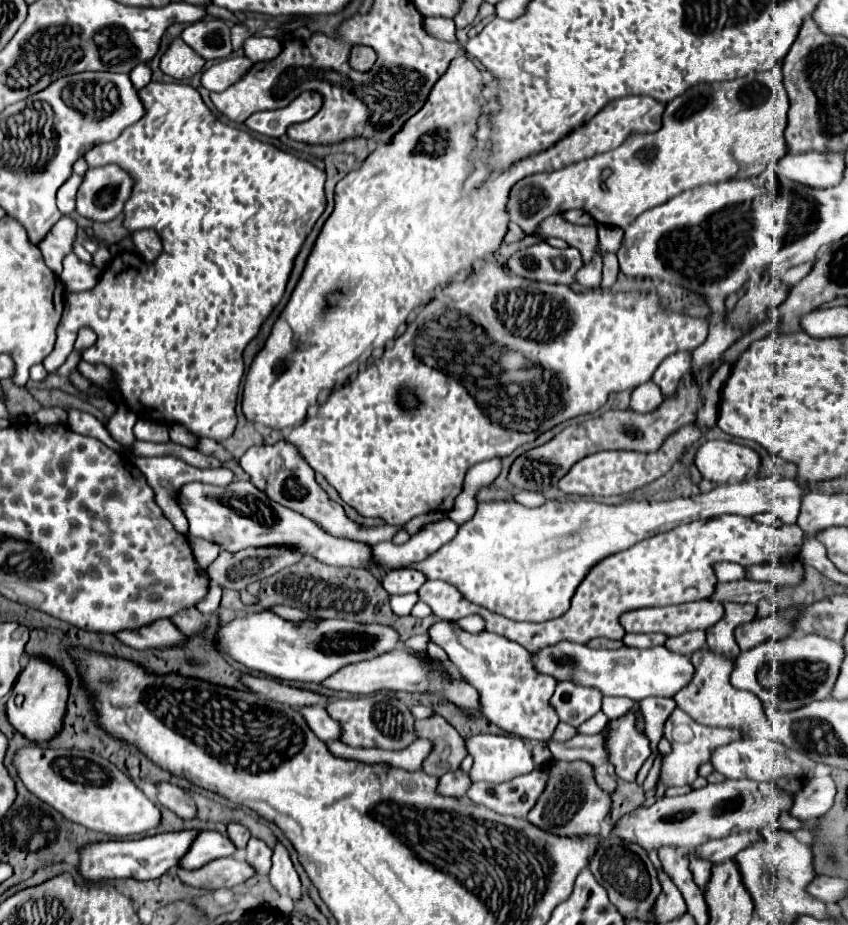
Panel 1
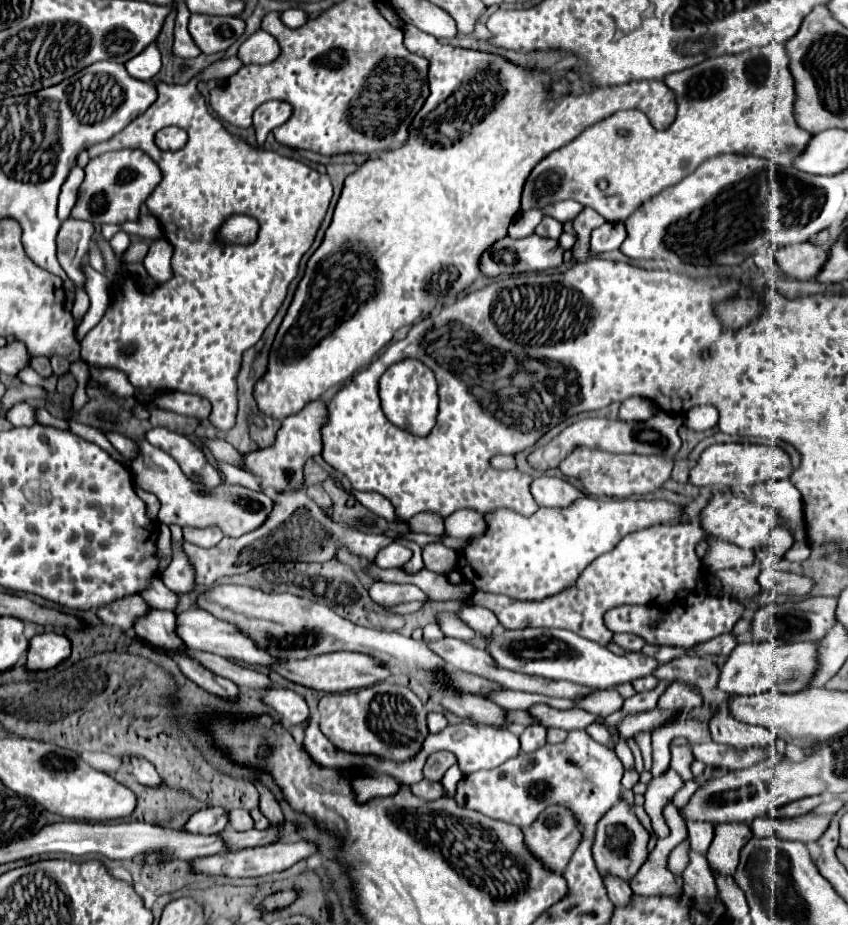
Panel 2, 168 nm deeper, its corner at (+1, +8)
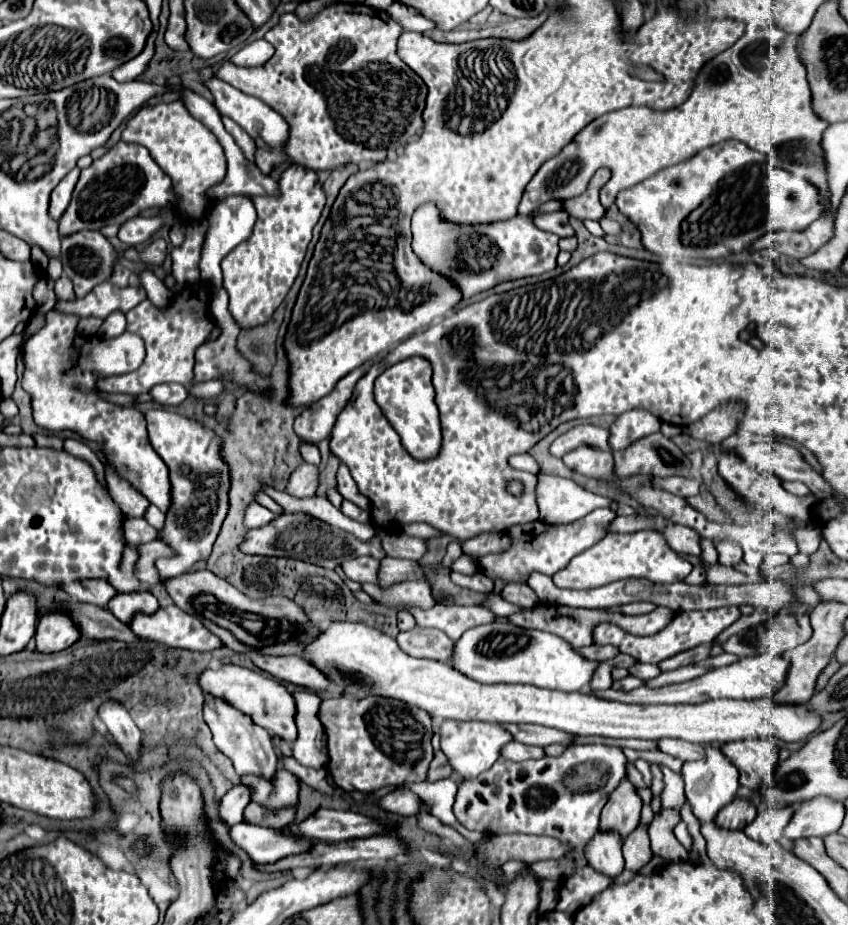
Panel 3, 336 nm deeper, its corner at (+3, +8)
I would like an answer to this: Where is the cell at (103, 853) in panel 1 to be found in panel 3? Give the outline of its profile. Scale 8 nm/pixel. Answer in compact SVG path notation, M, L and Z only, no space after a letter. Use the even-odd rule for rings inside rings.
M233 786L219 802L219 820L227 826L241 822L243 810L249 804L249 788L247 786Z

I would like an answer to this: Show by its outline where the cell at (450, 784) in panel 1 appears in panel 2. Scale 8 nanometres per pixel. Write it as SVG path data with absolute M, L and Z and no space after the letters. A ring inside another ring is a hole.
M421 780L419 784L411 786L411 792L423 800L437 800L443 796L443 786L439 782L429 782L429 780Z

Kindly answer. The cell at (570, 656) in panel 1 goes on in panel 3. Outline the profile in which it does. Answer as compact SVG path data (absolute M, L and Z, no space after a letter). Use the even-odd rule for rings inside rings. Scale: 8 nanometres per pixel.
M491 622L467 630L457 640L451 666L457 668L459 672L465 672L465 676L485 684L519 682L519 684L533 684L539 688L573 692L589 686L601 662L581 656L567 640L551 632L525 630L509 622Z

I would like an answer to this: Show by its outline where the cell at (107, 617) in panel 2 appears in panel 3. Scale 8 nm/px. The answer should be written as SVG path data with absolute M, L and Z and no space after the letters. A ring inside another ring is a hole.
M85 580L85 584L69 584L69 588L63 590L73 602L95 604L99 608L107 608L109 600L119 594L107 580Z

